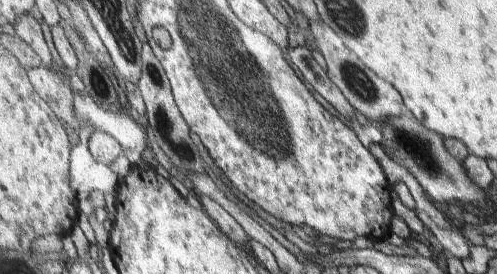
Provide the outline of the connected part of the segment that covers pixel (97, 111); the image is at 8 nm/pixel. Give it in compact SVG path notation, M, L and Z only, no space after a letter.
M75 92L73 99L73 113L79 119L79 129L90 126L93 132L110 133L121 143L124 155L133 165L146 158L147 145L151 145L149 130L137 125L137 120L125 113L117 113L115 109L106 110L89 93L83 92Z

